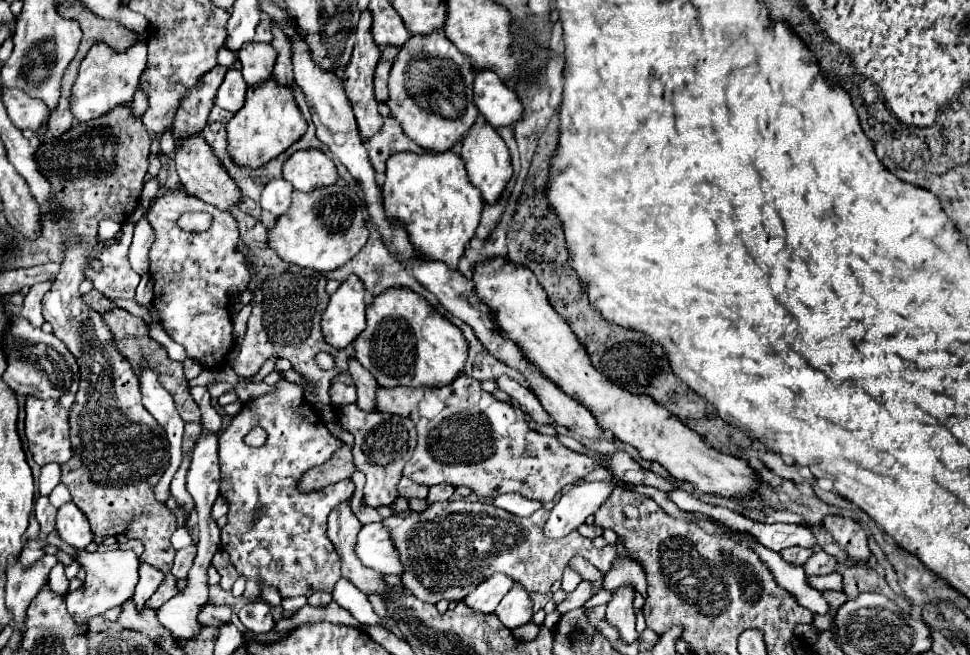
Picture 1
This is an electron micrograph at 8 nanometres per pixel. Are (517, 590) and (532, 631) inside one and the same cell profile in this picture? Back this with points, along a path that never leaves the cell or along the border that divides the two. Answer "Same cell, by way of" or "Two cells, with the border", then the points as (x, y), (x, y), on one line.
Two cells, with the border (512, 631), (516, 628), (522, 627), (523, 625), (526, 625), (526, 623), (532, 620)

